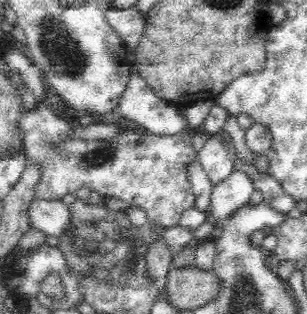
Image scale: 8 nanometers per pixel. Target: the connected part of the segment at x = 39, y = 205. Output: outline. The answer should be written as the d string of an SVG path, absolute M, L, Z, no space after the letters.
M34 200L28 210L30 216L30 228L36 228L38 232L44 232L50 242L54 238L60 238L72 224L72 212L70 206L64 202L46 202L46 200Z

